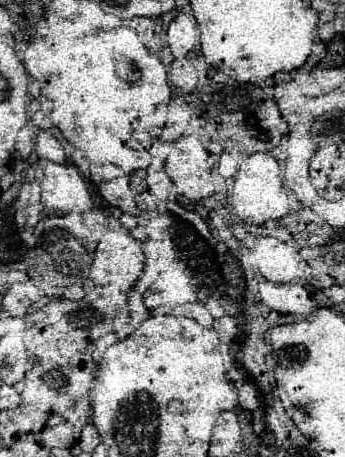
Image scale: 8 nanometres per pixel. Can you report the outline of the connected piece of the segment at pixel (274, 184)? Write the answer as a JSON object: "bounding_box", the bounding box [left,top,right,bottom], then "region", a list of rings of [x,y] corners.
{"bounding_box":[233,152,289,224],"region":[[[251,152],[241,160],[237,182],[233,188],[233,206],[247,224],[259,224],[273,218],[283,218],[289,212],[289,200],[279,176],[279,164],[271,154]]]}

